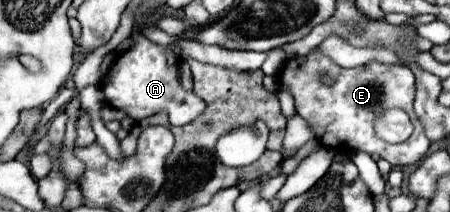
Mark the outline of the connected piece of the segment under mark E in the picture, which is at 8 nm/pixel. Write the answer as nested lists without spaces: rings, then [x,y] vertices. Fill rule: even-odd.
[[[314,48],[304,62],[296,60],[278,74],[278,82],[286,86],[296,102],[298,114],[312,126],[316,132],[316,138],[328,146],[328,148],[348,148],[348,150],[362,150],[368,154],[376,154],[380,158],[386,158],[392,166],[410,166],[418,164],[428,148],[430,140],[424,136],[424,128],[420,128],[420,122],[416,120],[416,114],[412,110],[414,100],[414,76],[408,66],[392,66],[392,64],[366,64],[358,68],[340,68],[330,58],[326,58],[318,48]],[[320,74],[330,74],[336,84],[334,86],[322,86]],[[400,108],[404,110],[414,124],[414,130],[402,144],[390,144],[382,138],[376,138],[374,134],[374,122],[376,118],[390,110]]]

